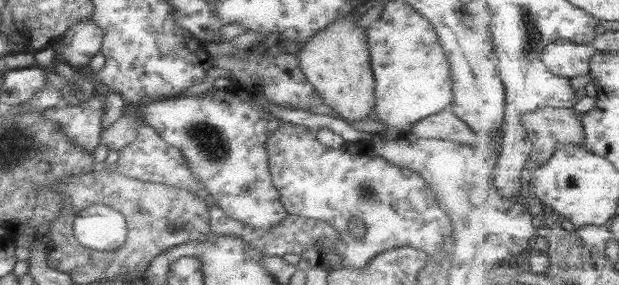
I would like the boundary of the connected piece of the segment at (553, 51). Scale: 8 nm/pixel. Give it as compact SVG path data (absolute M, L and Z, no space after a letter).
M560 40L545 47L541 60L553 73L572 80L589 74L592 57L598 52L600 51L592 44Z

